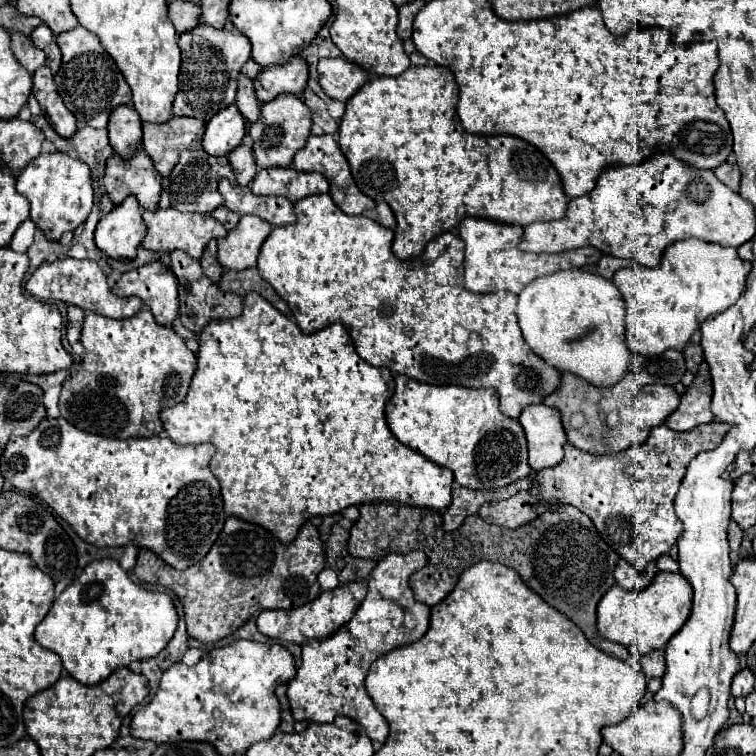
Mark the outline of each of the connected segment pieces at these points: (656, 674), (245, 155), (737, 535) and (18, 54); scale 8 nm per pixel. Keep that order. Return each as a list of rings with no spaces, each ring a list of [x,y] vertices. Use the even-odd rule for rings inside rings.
[[[657,650],[657,652],[643,656],[643,672],[647,678],[661,678],[663,670],[665,670],[663,650]]]
[[[237,146],[233,152],[229,152],[229,162],[233,166],[233,172],[235,172],[235,178],[237,178],[237,184],[241,186],[249,186],[251,180],[255,178],[257,174],[257,164],[253,160],[253,150],[251,146]]]
[[[731,520],[731,524],[729,524],[729,546],[731,546],[733,552],[739,550],[741,540],[743,540],[743,530],[741,530],[741,528]]]
[[[11,36],[11,48],[15,58],[25,66],[27,72],[35,72],[39,66],[45,64],[45,52],[41,52],[29,36]]]

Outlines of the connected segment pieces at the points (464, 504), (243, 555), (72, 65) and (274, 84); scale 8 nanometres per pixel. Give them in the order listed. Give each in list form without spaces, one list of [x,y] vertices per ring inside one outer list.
[[[531,472],[527,478],[521,478],[513,484],[509,484],[505,488],[497,488],[497,490],[469,490],[469,488],[455,486],[453,494],[451,494],[453,496],[451,506],[443,514],[443,528],[457,530],[467,516],[477,514],[481,504],[495,502],[501,498],[511,498],[521,490],[529,490],[533,486],[533,482],[535,482],[535,472]]]
[[[231,516],[225,520],[221,536],[205,560],[185,570],[175,570],[151,550],[141,548],[133,574],[141,582],[161,584],[173,590],[183,602],[189,636],[199,642],[215,642],[233,634],[251,616],[259,614],[259,610],[299,608],[315,600],[321,594],[317,574],[323,568],[323,542],[311,522],[301,526],[295,542],[281,544],[269,530]]]
[[[83,26],[67,30],[57,36],[57,44],[63,54],[63,62],[59,72],[55,74],[55,84],[59,96],[63,98],[65,106],[73,112],[79,124],[105,128],[111,112],[119,104],[131,104],[131,90],[119,72],[113,58],[103,50],[99,38]]]
[[[293,56],[287,64],[269,66],[255,78],[255,94],[259,102],[269,102],[277,94],[301,94],[307,86],[307,62],[301,56]]]

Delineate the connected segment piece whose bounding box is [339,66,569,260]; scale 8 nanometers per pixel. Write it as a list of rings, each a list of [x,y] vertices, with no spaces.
[[[411,66],[409,70],[405,70],[401,76],[387,76],[387,78],[373,78],[369,80],[355,96],[351,96],[347,100],[347,110],[341,118],[341,126],[339,126],[339,148],[345,154],[345,158],[351,164],[351,174],[357,182],[357,186],[361,188],[363,194],[367,194],[369,198],[375,200],[385,200],[397,220],[397,228],[395,228],[395,240],[393,240],[393,254],[399,260],[409,260],[415,258],[423,252],[425,244],[439,236],[441,232],[449,232],[453,228],[459,226],[461,220],[465,218],[483,218],[483,220],[493,220],[493,222],[509,222],[509,224],[517,224],[517,226],[527,226],[531,222],[549,222],[549,220],[557,220],[565,216],[567,210],[567,196],[561,184],[561,178],[555,170],[555,166],[547,160],[547,156],[543,152],[539,152],[533,144],[517,138],[517,136],[505,136],[505,134],[497,134],[497,136],[481,136],[481,134],[469,134],[463,130],[457,112],[455,112],[455,104],[459,98],[459,88],[455,84],[455,76],[449,68],[445,66]]]

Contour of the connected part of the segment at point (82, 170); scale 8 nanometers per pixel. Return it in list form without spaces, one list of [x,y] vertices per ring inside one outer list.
[[[63,152],[39,154],[17,176],[17,192],[31,204],[31,220],[49,240],[59,240],[63,232],[73,232],[87,220],[93,208],[93,186],[89,166]]]

